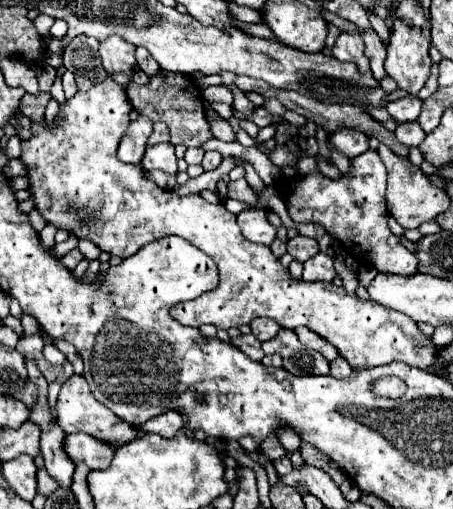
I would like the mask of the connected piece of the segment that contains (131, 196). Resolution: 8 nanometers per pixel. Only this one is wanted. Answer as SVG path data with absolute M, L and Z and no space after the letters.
M106 77L102 83L94 85L94 87L88 89L88 91L78 91L78 93L76 93L72 99L68 99L66 103L68 103L68 111L66 111L66 117L58 123L58 127L46 129L46 127L40 127L40 125L32 125L32 139L22 141L22 155L20 155L20 157L22 157L22 161L24 161L24 163L28 165L28 169L30 169L30 171L28 171L30 181L32 181L30 193L32 193L32 197L34 197L34 201L36 201L36 207L40 209L40 213L44 215L44 219L46 219L48 223L54 223L56 227L64 227L64 229L68 229L70 233L74 233L78 239L88 239L88 241L96 243L102 251L108 251L110 255L118 255L118 257L122 257L122 259L134 255L142 245L146 245L148 241L160 239L162 235L168 235L168 233L186 235L186 239L192 241L192 245L196 245L198 249L202 249L206 255L210 255L210 257L214 259L214 263L218 265L218 271L220 271L220 283L218 283L216 289L202 293L202 295L200 295L198 299L194 299L194 301L184 301L184 303L174 305L174 307L172 307L172 317L174 317L178 323L188 325L188 327L200 327L200 325L204 325L204 323L210 323L210 325L214 325L216 329L229 330L230 327L248 325L248 323L250 323L252 319L256 319L256 317L270 317L270 319L274 319L274 321L276 321L280 327L284 327L284 329L294 329L294 327L300 327L300 325L312 329L314 333L318 333L320 337L324 337L326 341L330 341L330 343L338 349L338 353L340 353L354 369L360 369L360 367L376 367L376 365L384 365L384 363L392 363L392 361L404 361L404 363L408 363L408 365L412 365L412 367L418 367L418 369L424 369L424 371L426 371L430 365L436 363L436 349L434 349L432 341L430 341L428 337L424 337L424 335L418 331L416 323L414 323L408 315L398 313L398 311L394 311L394 309L386 309L386 307L378 305L376 301L362 301L362 299L358 299L358 297L350 297L350 295L344 291L344 287L326 285L326 283L306 283L306 281L302 281L302 279L294 279L294 277L288 273L288 269L282 267L280 261L272 255L270 247L258 245L258 243L250 243L250 241L246 241L246 239L242 237L240 227L238 227L238 223L236 223L236 215L232 215L230 211L226 211L226 207L224 207L222 203L210 205L210 203L206 203L200 195L178 197L174 191L164 191L164 189L160 189L156 183L148 181L148 179L142 175L142 167L122 163L122 161L116 157L116 141L118 141L120 135L124 135L124 131L128 129L128 123L130 123L128 115L130 115L130 111L132 111L132 105L130 105L130 101L128 101L128 97L126 97L124 87L118 85L112 77Z

